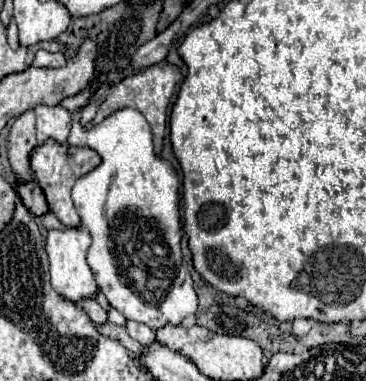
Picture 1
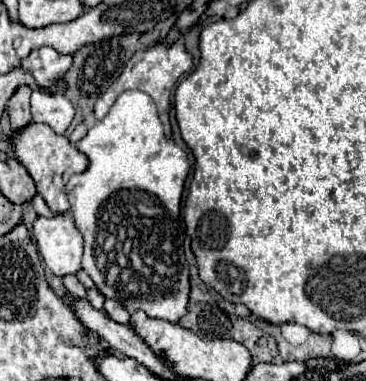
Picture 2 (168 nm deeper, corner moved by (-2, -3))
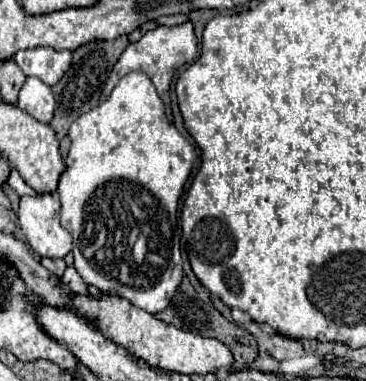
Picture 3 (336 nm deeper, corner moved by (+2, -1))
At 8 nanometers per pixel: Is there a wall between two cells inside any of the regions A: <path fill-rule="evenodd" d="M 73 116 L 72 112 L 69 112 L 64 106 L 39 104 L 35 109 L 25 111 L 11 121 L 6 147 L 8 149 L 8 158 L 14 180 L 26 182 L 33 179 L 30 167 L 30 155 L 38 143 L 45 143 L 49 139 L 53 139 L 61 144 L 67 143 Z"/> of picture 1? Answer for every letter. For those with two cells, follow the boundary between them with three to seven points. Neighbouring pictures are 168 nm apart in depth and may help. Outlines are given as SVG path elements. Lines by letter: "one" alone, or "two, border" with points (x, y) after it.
A: two, border (34, 109), (35, 137), (38, 142)

